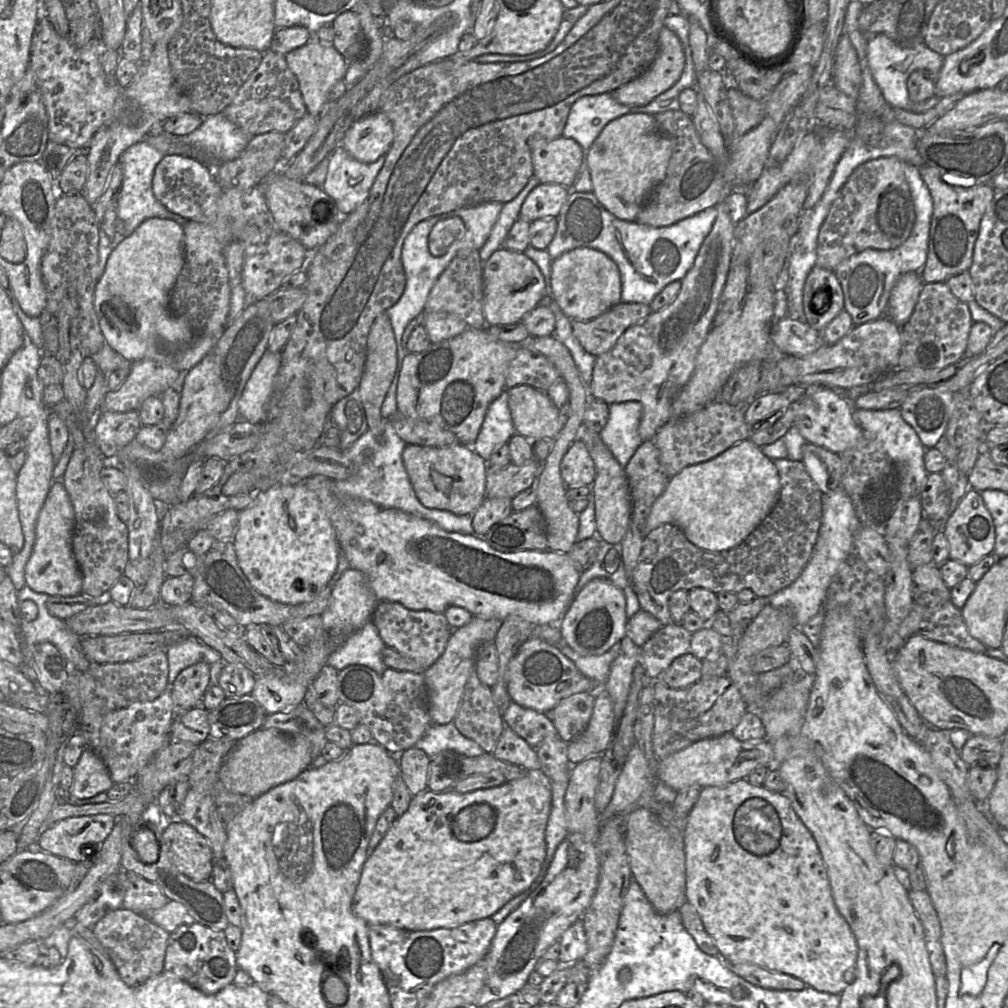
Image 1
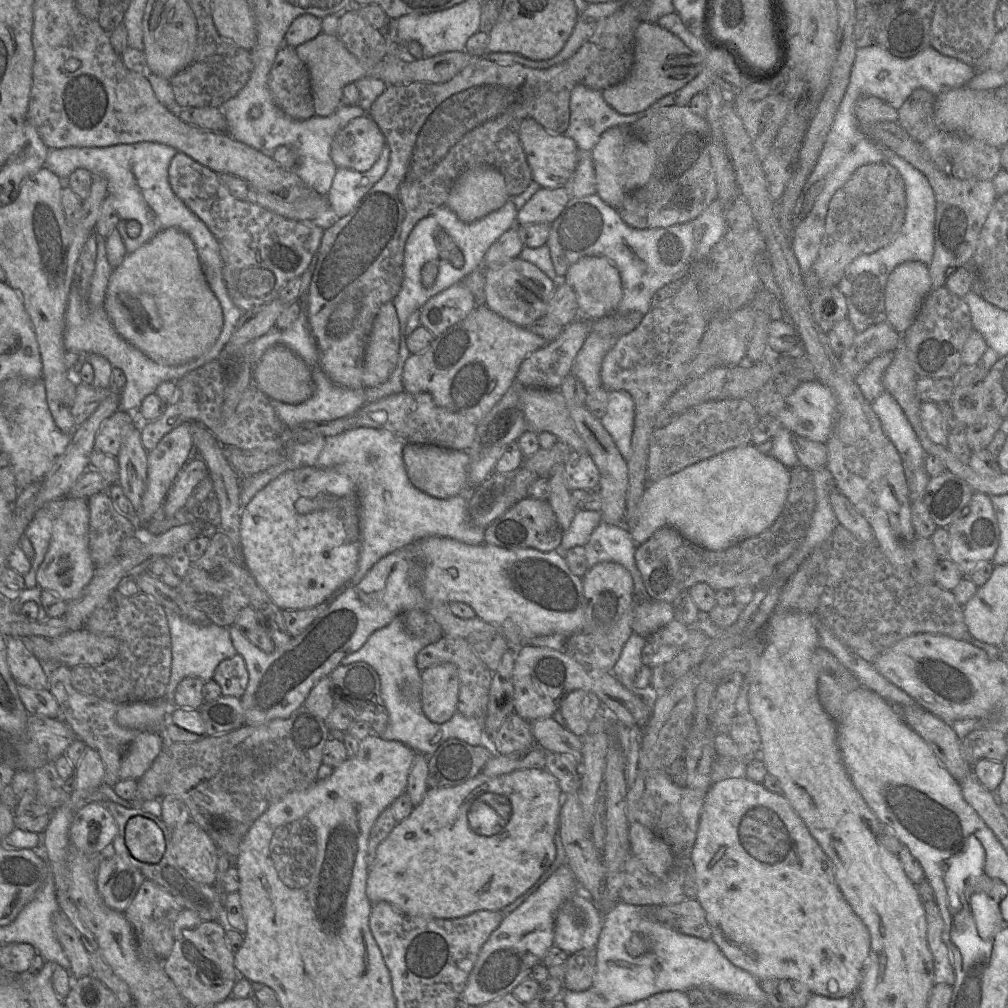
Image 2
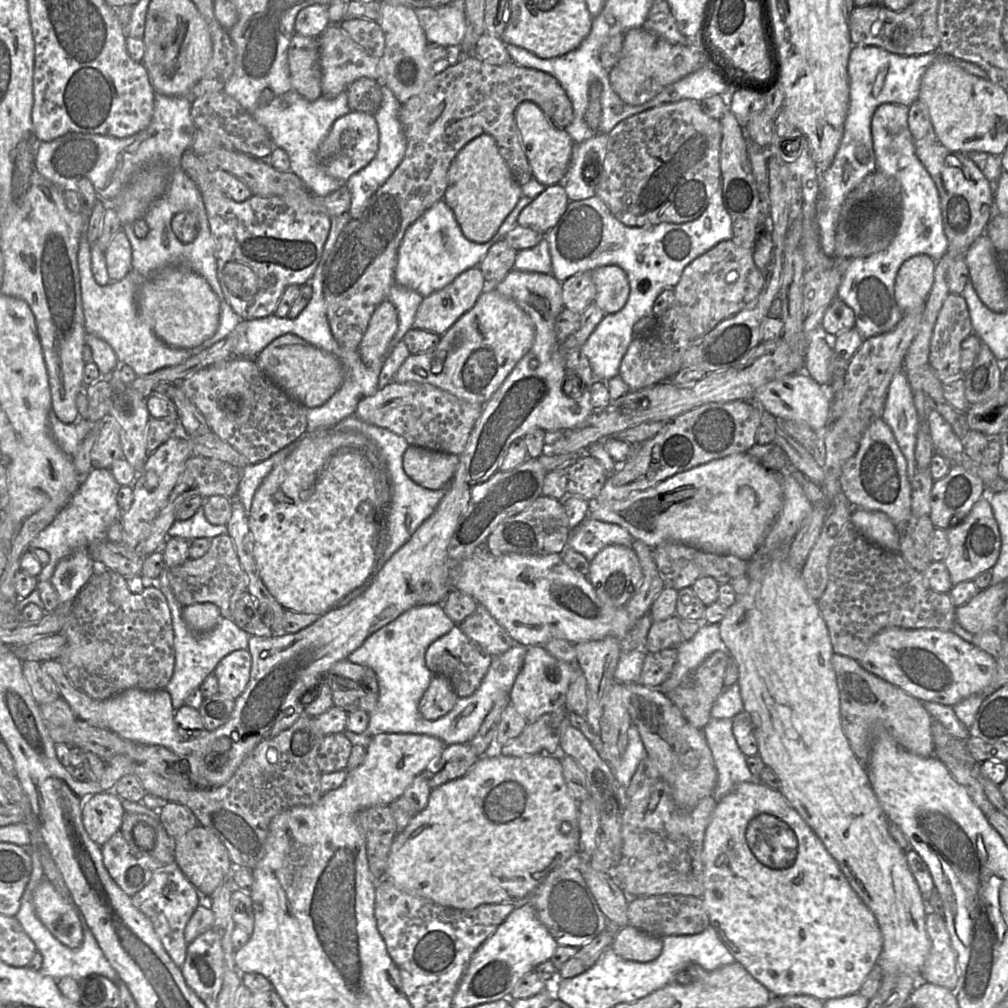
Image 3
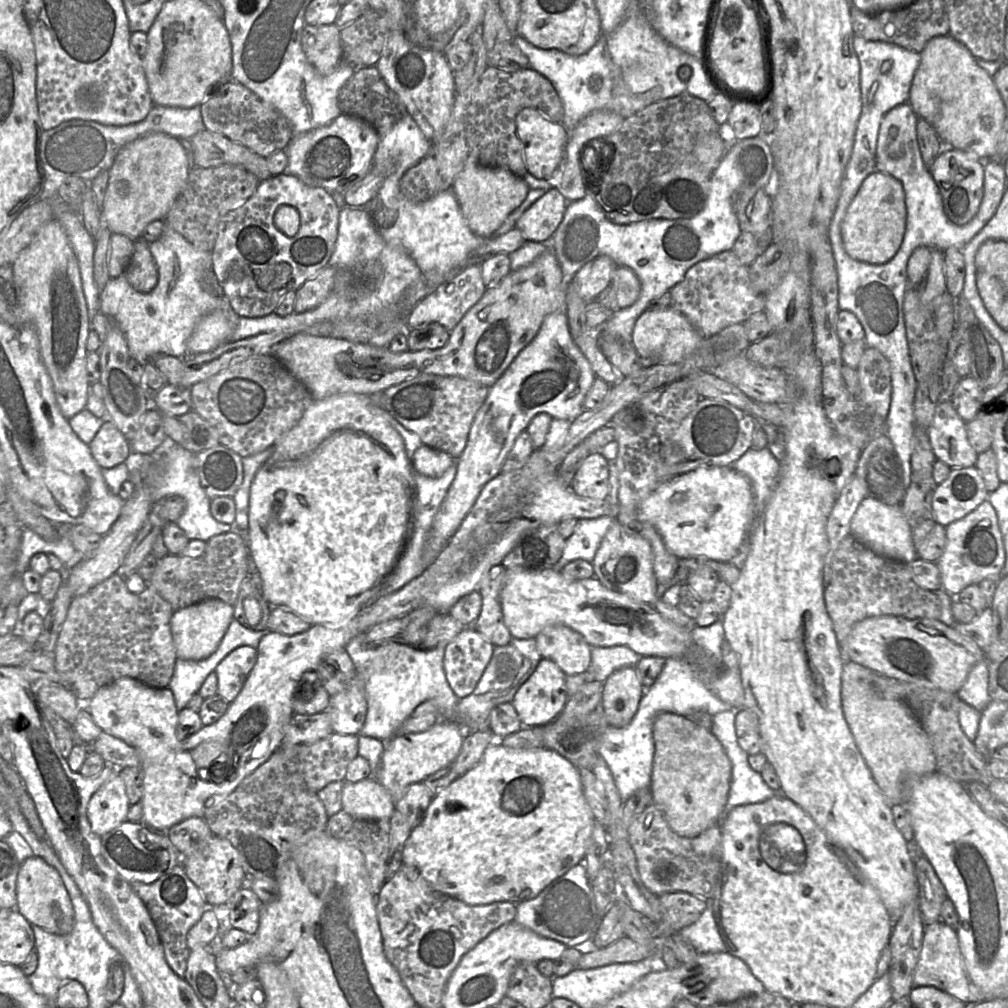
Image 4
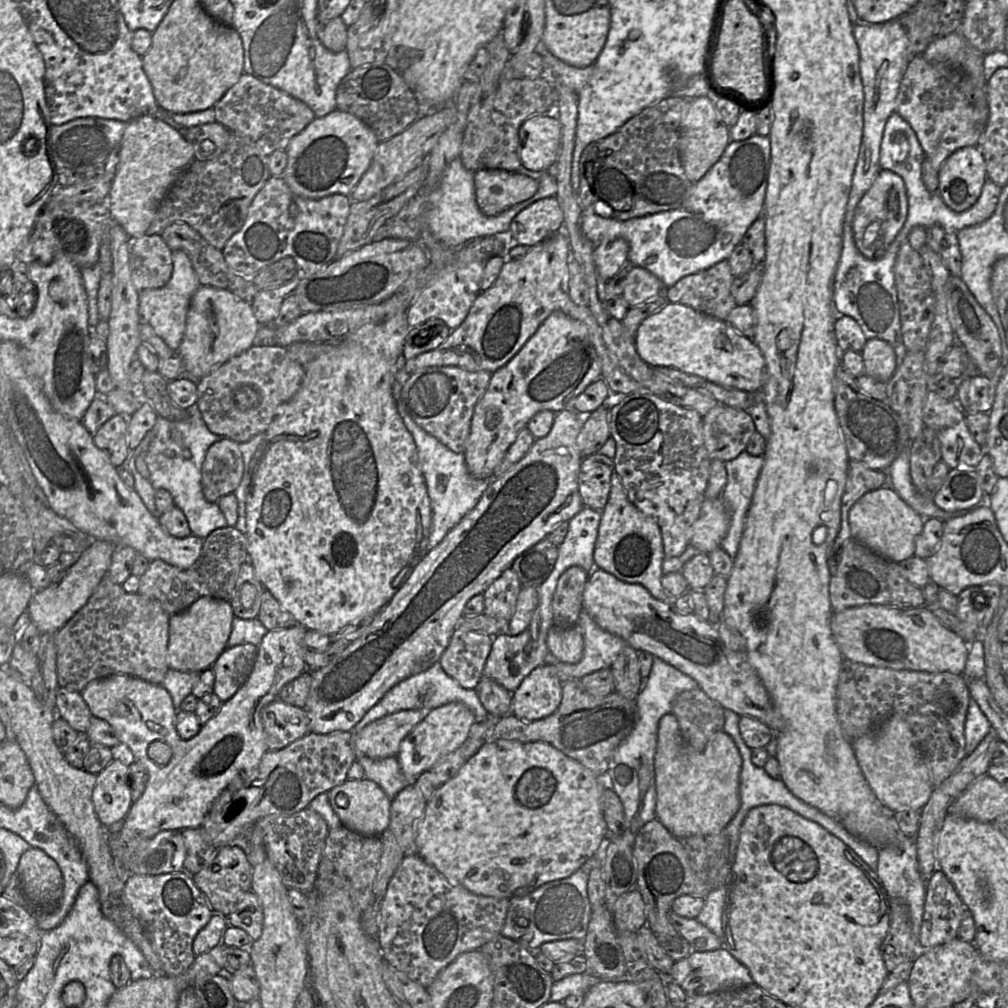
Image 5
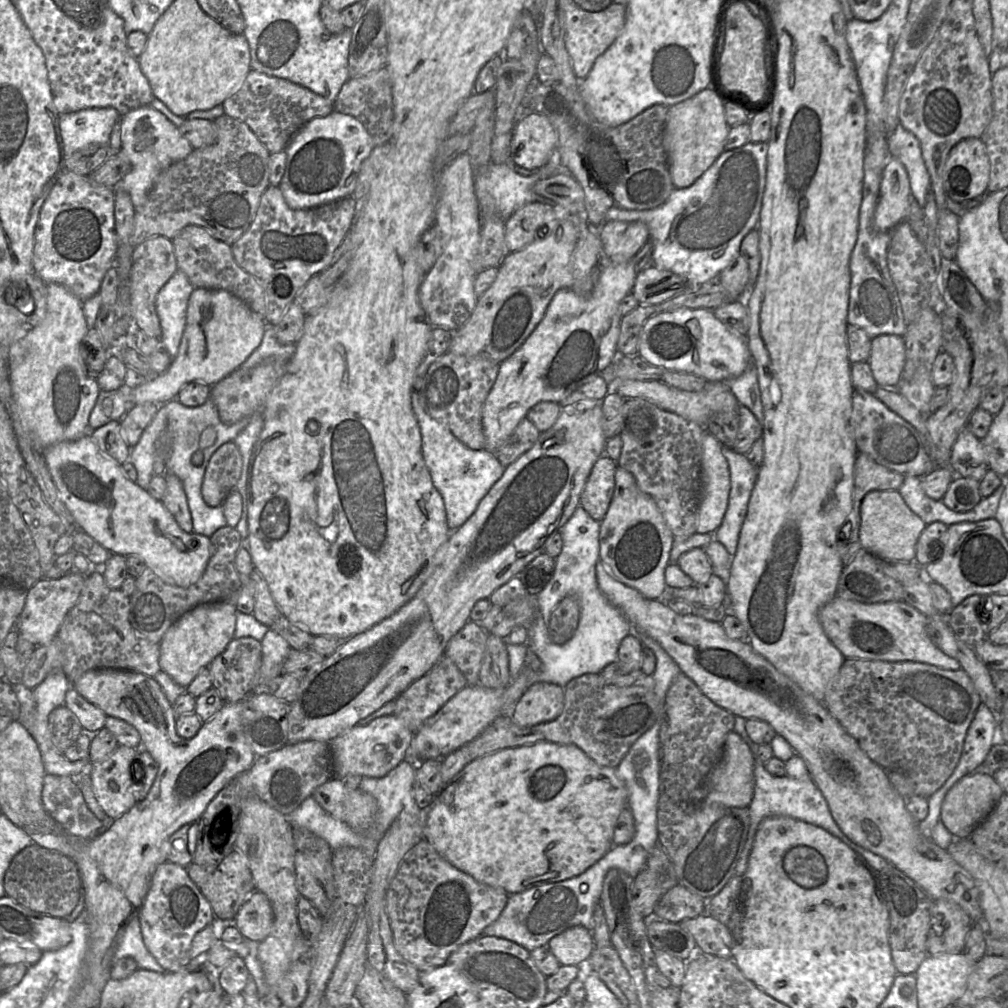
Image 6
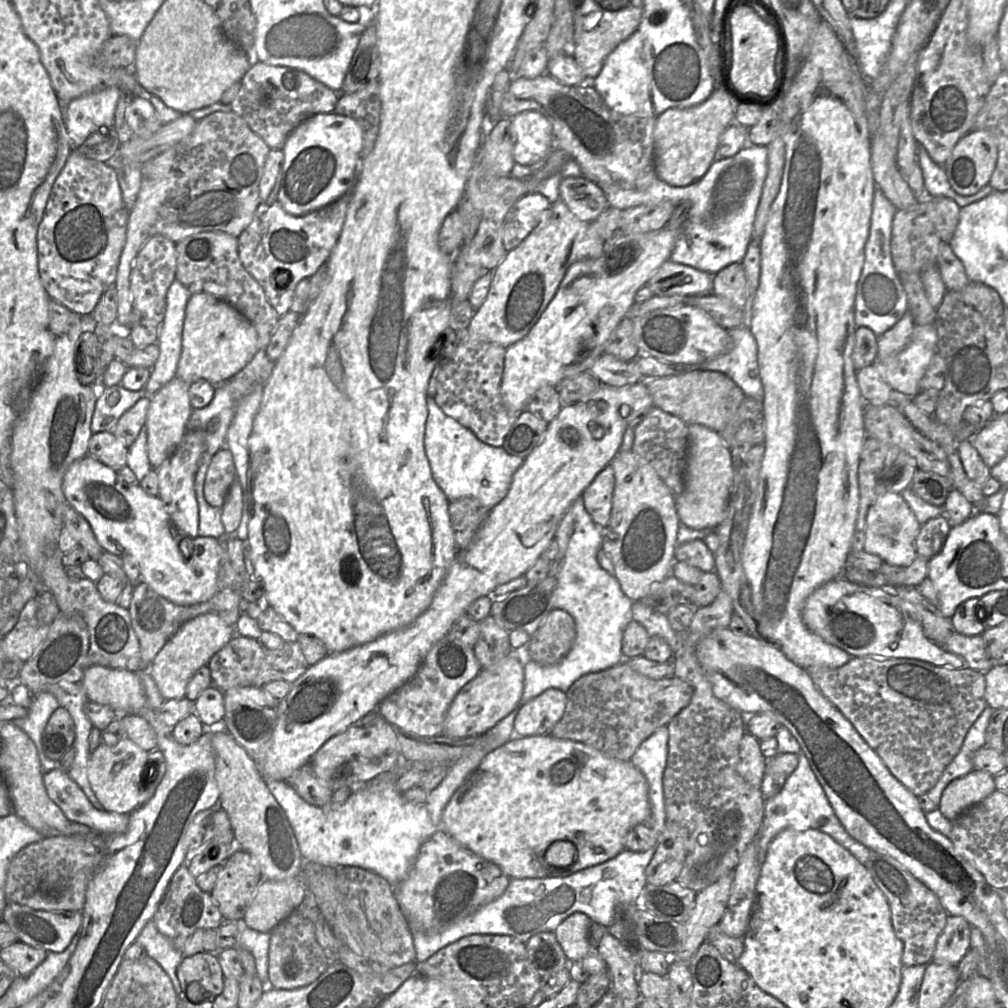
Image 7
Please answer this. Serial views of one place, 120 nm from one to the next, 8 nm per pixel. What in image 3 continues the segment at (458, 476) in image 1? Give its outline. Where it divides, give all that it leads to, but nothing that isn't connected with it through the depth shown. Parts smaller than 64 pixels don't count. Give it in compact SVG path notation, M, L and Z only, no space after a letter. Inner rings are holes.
M410 445L403 455L406 474L418 485L438 490L447 488L459 463L459 456Z

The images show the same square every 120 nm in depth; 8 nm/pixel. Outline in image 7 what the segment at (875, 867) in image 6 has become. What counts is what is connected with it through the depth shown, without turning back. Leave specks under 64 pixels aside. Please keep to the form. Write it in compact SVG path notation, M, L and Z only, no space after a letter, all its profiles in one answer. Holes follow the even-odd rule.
M801 751L797 756L798 766L786 778L781 791L774 797L764 801L763 820L757 838L757 855L760 865L766 859L769 843L782 830L804 831L815 829L830 836L838 844L847 849L860 864L865 866L870 850L846 832L836 817L822 786L813 773L808 759Z

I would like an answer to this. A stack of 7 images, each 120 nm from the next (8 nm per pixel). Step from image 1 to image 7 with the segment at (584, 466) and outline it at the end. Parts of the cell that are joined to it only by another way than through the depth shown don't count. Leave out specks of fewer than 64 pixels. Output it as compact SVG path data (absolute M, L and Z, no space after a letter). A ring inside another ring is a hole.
M609 464L597 474L582 494L587 512L600 529L609 524L614 488L614 471Z

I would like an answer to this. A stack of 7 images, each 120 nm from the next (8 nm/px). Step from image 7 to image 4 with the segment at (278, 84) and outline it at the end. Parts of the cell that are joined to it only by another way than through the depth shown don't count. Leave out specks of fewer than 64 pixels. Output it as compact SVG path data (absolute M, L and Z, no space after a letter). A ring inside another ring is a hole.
M233 80L215 86L200 105L200 111L205 129L222 134L261 157L268 158L276 151L286 150L295 136L284 115L247 87Z

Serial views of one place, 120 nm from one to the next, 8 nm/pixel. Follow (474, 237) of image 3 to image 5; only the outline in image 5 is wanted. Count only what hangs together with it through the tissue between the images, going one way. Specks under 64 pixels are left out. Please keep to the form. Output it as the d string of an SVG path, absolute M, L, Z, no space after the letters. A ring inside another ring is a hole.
M480 169L474 173L476 202L486 216L502 211L533 197L539 181L519 172Z

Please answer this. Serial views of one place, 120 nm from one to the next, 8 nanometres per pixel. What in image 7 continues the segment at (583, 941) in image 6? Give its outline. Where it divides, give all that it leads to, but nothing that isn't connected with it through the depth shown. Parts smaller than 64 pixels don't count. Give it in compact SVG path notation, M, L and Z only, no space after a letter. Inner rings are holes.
M574 913L554 931L556 939L570 963L582 962L592 952L590 942L591 919Z

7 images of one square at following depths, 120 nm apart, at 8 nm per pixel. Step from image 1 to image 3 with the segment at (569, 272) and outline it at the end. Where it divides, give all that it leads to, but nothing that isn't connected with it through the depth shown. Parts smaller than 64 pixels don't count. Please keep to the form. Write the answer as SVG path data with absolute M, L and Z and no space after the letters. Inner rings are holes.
M617 265L600 266L589 272L596 287L594 303L605 314L621 310L630 293L626 272Z

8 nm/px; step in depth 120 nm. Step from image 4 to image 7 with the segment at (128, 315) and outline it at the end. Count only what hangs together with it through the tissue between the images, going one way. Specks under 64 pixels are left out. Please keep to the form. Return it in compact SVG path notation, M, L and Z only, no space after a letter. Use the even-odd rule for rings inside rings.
M175 279L166 294L166 309L158 332L159 357L151 368L144 393L154 394L176 377L176 370L182 351L182 333L186 305L192 294Z

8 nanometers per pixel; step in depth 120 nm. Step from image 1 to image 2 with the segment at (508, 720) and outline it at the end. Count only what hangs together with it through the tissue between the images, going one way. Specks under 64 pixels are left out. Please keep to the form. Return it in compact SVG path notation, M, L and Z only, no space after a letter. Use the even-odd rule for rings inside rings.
M553 717L543 718L530 722L531 732L535 743L543 748L547 752L566 754L572 756L577 765L580 767L581 776L581 766L583 763L582 758L582 737L575 735L570 730L568 730L561 722L557 721Z

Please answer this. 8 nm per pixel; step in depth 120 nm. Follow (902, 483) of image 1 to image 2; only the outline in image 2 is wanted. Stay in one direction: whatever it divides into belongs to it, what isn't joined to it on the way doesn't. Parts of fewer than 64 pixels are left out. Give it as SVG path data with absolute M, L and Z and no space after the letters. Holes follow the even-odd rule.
M883 392L871 404L878 416L883 430L897 449L904 466L908 484L917 469L924 466L924 452L916 433L897 401L887 392Z

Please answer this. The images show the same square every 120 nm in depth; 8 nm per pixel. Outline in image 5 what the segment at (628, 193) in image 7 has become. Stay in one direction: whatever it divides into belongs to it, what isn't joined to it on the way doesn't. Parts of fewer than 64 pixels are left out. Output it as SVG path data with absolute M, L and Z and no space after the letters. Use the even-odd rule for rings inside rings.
M755 134L742 141L730 141L720 159L699 181L692 184L681 207L625 221L603 217L595 212L595 208L587 207L582 209L581 214L582 233L594 245L603 240L625 239L629 245L628 261L633 266L648 270L662 281L665 288L669 288L687 275L708 269L730 258L734 248L743 241L751 224L764 214L770 159L769 136Z

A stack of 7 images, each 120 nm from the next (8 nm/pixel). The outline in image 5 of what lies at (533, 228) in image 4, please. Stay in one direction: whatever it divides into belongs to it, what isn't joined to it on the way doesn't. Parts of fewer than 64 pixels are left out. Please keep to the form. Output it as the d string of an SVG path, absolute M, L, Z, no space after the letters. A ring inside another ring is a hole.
M545 197L512 220L509 237L516 244L533 247L561 231L563 226L564 212L557 197Z

